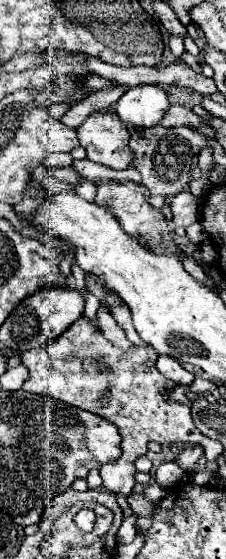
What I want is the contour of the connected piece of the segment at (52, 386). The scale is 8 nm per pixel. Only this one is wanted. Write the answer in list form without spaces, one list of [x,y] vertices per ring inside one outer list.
[[[80,317],[80,321],[76,321],[74,325],[70,325],[70,329],[66,333],[62,333],[56,341],[52,341],[48,347],[44,349],[34,349],[22,355],[22,363],[26,365],[30,377],[24,383],[24,391],[28,393],[38,393],[38,395],[46,395],[52,399],[60,399],[72,407],[80,407],[86,411],[92,411],[100,417],[106,417],[108,421],[112,421],[122,435],[122,457],[120,461],[112,463],[112,465],[102,465],[100,467],[100,477],[104,481],[104,487],[114,493],[114,495],[124,495],[128,497],[136,485],[134,481],[134,461],[136,457],[144,455],[148,449],[148,441],[168,441],[168,443],[200,443],[204,445],[208,441],[208,437],[204,437],[196,425],[192,423],[192,411],[186,405],[174,403],[168,399],[168,393],[164,389],[164,385],[174,385],[172,381],[168,381],[164,375],[158,373],[158,369],[154,367],[158,359],[158,353],[154,349],[144,349],[144,347],[134,347],[132,351],[122,351],[118,347],[114,347],[112,343],[108,343],[108,339],[90,323],[88,317]]]

